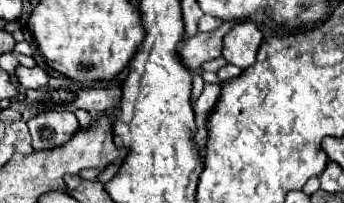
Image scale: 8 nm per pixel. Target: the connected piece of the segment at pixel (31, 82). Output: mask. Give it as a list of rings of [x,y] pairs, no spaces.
[[[18,67],[16,69],[16,77],[18,81],[26,87],[26,89],[38,89],[38,87],[44,87],[48,81],[50,81],[50,75],[42,69],[42,67],[32,67],[32,69],[26,69],[26,67]]]

